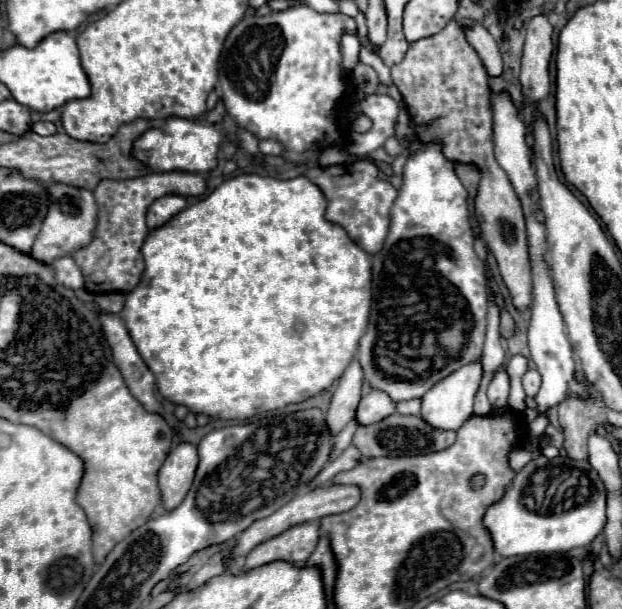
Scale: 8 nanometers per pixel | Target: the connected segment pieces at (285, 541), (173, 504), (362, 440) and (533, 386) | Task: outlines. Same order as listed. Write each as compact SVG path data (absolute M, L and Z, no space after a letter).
M319 522L297 524L289 530L285 530L283 534L257 544L247 554L245 570L257 568L257 566L273 562L273 560L289 560L293 564L303 564L315 550L319 536L321 536Z
M181 442L169 452L159 472L159 490L165 510L173 510L177 508L177 504L181 504L191 488L197 464L199 456L195 444Z
M391 414L383 418L381 422L359 426L353 436L353 446L367 456L413 456L413 454L429 454L449 448L453 444L455 432L453 430L437 430L429 426L421 416L403 416L403 414Z
M527 370L527 372L523 374L521 382L523 382L525 394L527 394L529 398L535 398L537 392L539 392L539 386L541 386L541 376L539 376L539 372L537 372L537 370Z

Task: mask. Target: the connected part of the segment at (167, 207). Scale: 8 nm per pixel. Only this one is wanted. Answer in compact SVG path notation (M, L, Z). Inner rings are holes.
M167 194L167 196L157 198L147 210L147 226L151 230L159 228L167 220L171 220L177 212L181 212L181 208L185 208L185 204L187 204L187 200L177 194Z

